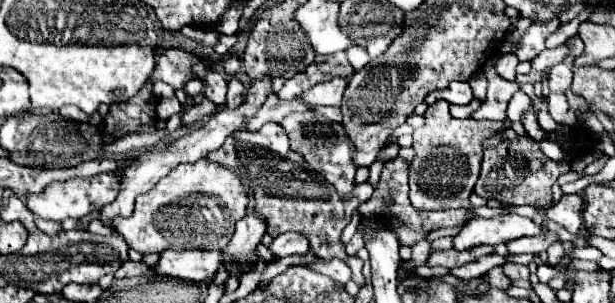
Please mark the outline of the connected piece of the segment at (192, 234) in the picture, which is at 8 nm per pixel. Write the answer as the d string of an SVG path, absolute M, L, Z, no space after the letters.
M198 160L194 164L178 164L170 174L166 174L150 192L140 194L136 198L136 208L130 218L116 218L114 230L120 232L130 248L152 254L152 252L164 252L164 250L222 250L230 242L234 234L234 224L240 216L248 212L248 190L240 182L240 178L226 170L218 162L210 160Z

